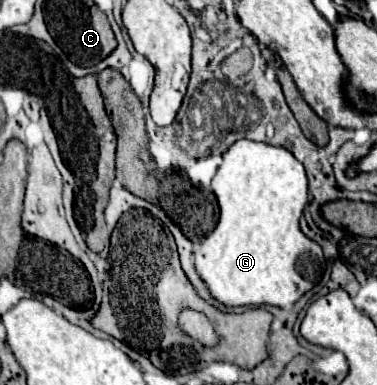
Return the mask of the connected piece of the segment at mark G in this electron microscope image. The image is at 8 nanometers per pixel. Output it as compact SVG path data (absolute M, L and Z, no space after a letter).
M250 139L236 141L222 155L222 165L212 179L212 193L218 199L218 223L196 249L194 265L216 301L226 307L276 305L288 309L322 279L326 265L322 247L308 239L298 225L308 199L308 179L302 163L288 149Z

